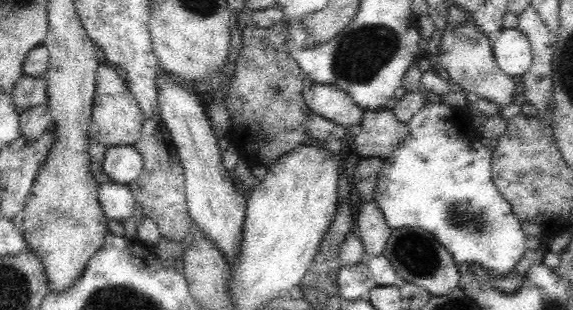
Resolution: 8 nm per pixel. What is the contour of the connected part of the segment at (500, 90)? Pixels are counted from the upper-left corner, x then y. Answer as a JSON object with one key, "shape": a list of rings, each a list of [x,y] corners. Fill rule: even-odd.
{"shape":[[[467,18],[454,27],[451,25],[446,27],[441,36],[437,59],[458,90],[467,95],[468,103],[475,103],[479,99],[499,103],[500,106],[514,103],[516,84],[514,78],[498,66],[493,56],[490,38],[479,31],[471,19]]]}

